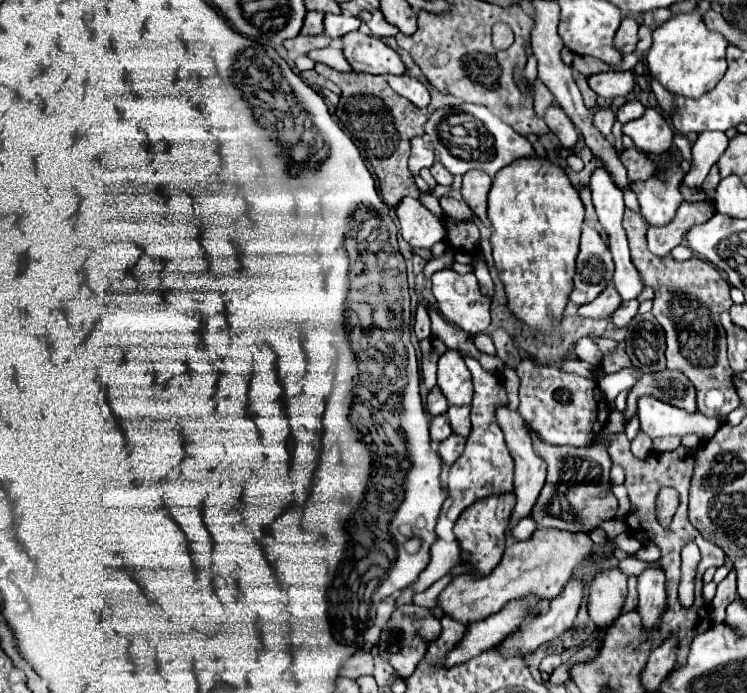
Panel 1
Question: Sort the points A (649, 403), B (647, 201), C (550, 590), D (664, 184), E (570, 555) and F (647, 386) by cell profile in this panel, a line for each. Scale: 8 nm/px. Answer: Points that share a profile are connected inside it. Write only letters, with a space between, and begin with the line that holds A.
A
B D
C E
F

